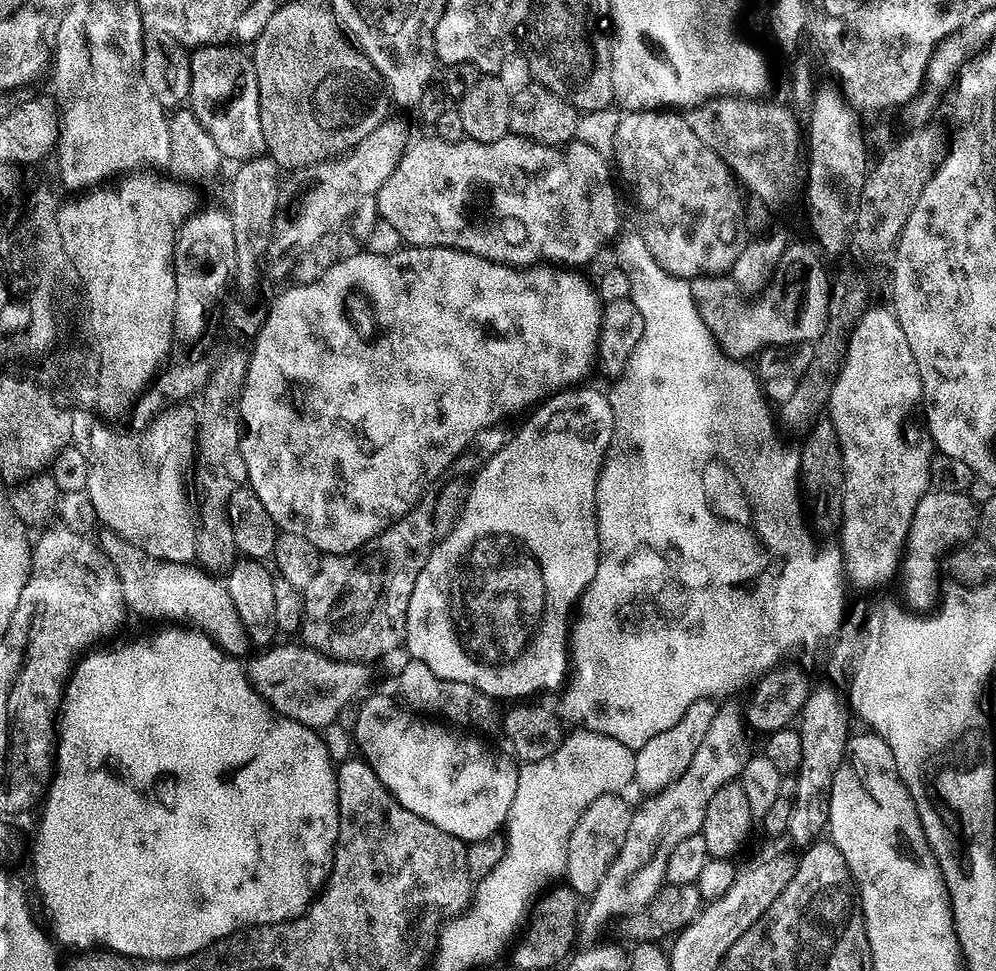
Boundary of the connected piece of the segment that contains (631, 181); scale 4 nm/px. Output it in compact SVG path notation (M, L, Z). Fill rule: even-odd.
M676 110L624 112L618 122L610 151L619 183L621 180L628 187L628 192L640 211L646 250L658 266L671 276L685 278L727 273L736 260L738 245L741 243L745 205L742 188L726 162L722 162L722 158L718 158L718 154L714 154L714 150L710 150L710 146L706 146L698 134L694 134L694 130L690 130L687 119Z

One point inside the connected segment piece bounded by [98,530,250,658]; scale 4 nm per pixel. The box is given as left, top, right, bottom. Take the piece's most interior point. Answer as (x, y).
(185, 594)

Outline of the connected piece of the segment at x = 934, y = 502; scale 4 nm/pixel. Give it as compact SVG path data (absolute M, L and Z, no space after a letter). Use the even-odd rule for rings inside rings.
M929 490L922 502L918 502L898 573L898 584L900 580L904 587L904 600L913 613L924 614L937 607L942 592L942 561L952 549L968 543L977 535L978 504L970 497L962 492Z

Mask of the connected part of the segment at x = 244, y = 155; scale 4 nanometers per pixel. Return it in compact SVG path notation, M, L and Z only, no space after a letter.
M227 43L207 44L189 55L190 90L187 103L225 161L257 160L266 152L258 102L258 78L254 74L251 55L239 47L228 47L232 46Z

